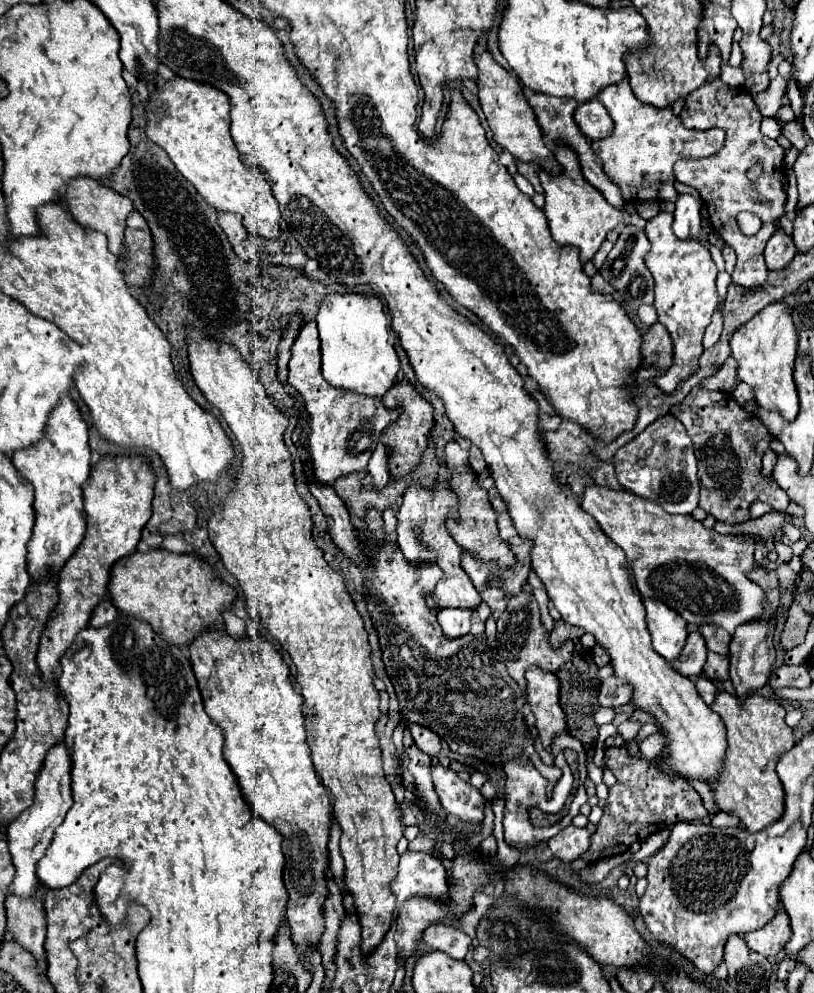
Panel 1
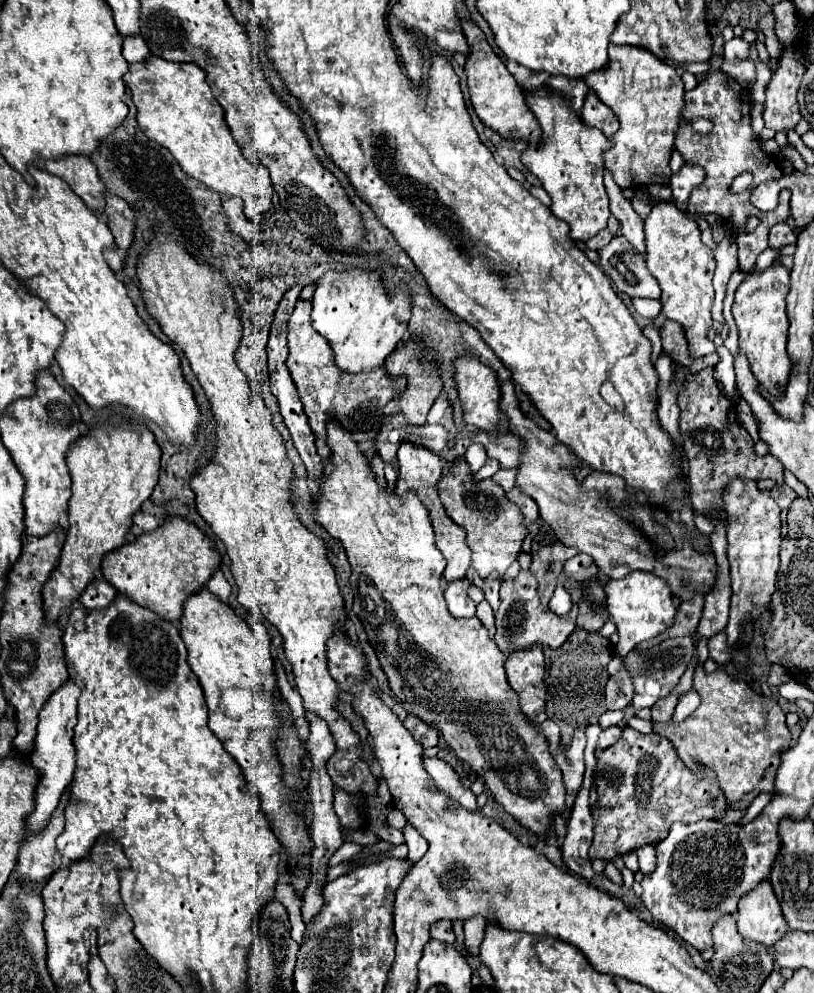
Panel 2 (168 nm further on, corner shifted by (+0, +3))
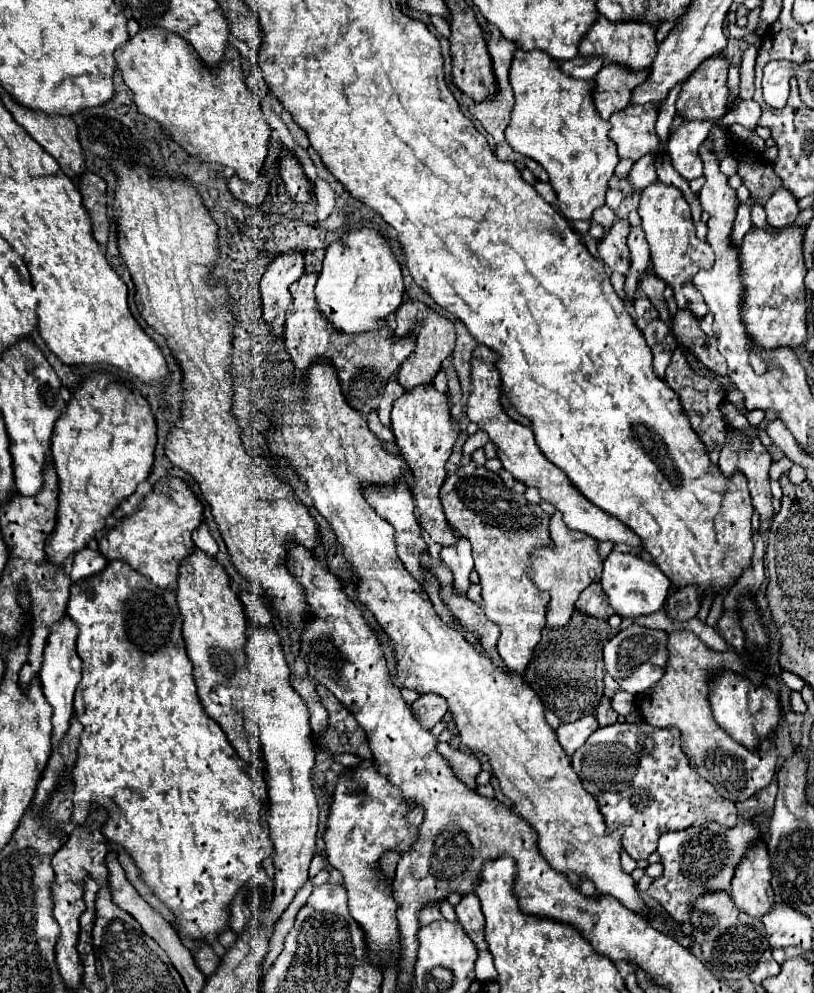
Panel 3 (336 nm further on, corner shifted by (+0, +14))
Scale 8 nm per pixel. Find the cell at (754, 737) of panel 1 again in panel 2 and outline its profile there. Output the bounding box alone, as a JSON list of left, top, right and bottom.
[652,665,790,811]

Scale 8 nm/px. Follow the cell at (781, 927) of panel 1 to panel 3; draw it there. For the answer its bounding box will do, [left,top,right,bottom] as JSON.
[730,844,774,918]

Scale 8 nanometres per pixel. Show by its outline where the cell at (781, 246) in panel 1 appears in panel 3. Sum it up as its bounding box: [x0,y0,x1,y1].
[764,188,798,228]

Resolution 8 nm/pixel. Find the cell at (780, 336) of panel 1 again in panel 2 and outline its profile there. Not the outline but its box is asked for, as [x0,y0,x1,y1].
[732,265,790,399]

